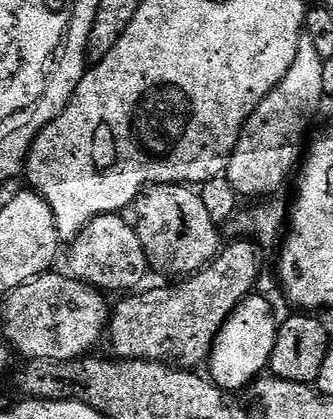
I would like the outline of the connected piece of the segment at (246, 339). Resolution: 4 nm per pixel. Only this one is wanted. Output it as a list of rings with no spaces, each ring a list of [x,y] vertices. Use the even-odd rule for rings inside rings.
[[[257,297],[243,301],[228,317],[210,348],[208,368],[209,382],[222,391],[242,391],[251,386],[267,370],[272,349],[278,340],[279,328],[274,327],[274,319],[266,312],[266,307]]]

